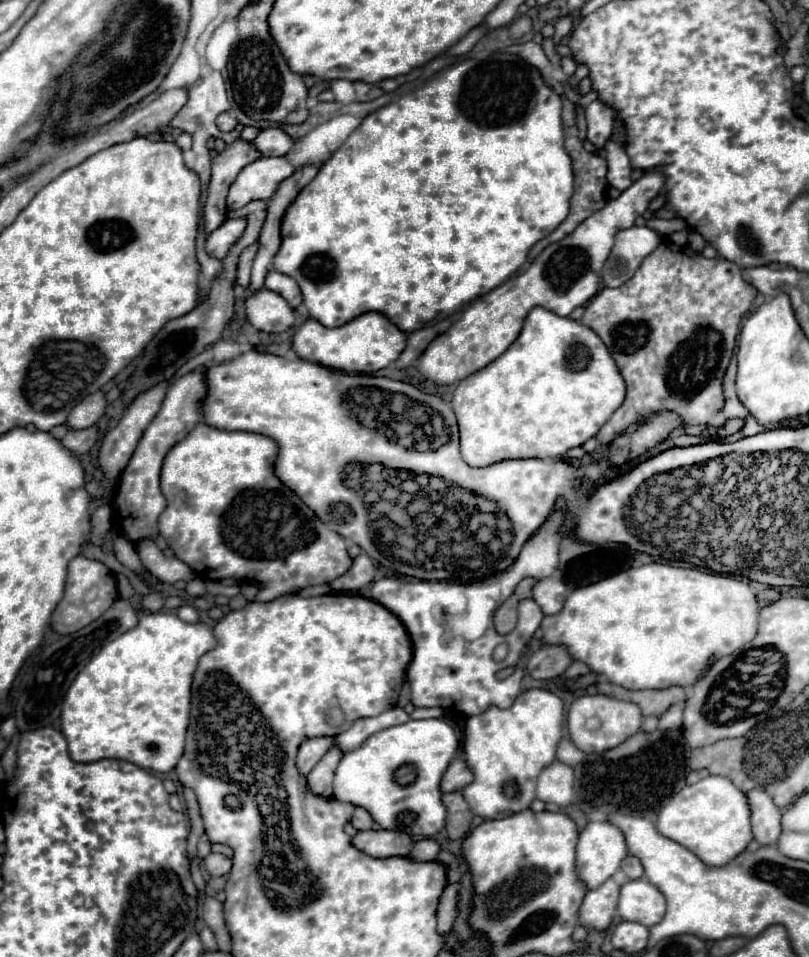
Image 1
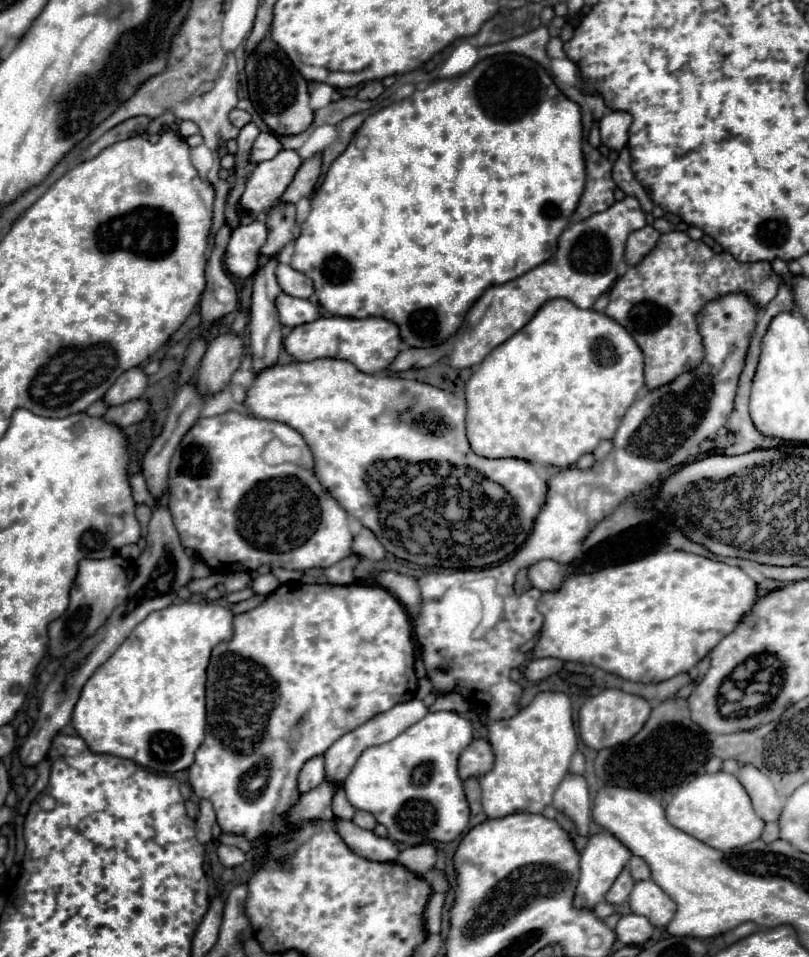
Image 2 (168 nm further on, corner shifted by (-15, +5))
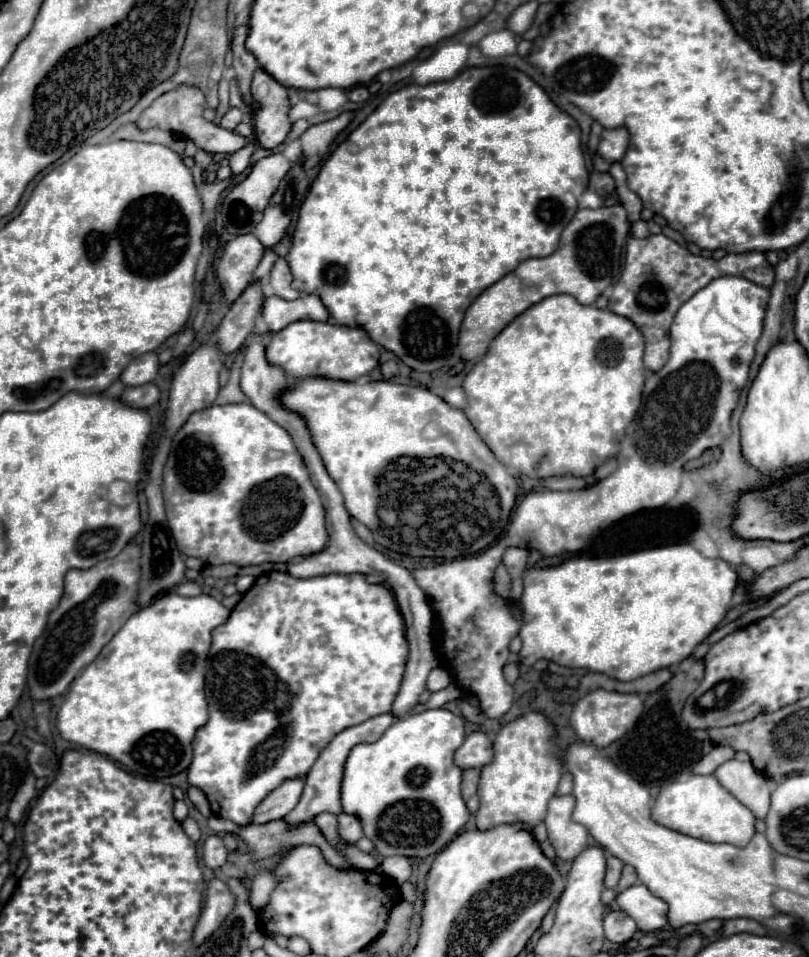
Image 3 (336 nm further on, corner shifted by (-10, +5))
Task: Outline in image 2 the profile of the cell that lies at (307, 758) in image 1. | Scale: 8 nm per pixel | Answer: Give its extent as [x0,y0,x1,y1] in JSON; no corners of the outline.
[298,755,326,793]

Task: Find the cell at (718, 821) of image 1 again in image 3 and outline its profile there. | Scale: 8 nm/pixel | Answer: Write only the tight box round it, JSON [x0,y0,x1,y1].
[651,775,755,847]

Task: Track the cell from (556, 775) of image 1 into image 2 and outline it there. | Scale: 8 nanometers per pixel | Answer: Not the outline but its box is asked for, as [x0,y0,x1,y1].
[552,773,592,835]

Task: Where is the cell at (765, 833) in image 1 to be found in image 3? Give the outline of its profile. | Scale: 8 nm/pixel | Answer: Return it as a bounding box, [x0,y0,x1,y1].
[713,759,771,819]

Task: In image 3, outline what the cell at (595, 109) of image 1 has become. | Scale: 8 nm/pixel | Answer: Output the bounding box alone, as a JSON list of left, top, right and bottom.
[599,129,629,163]

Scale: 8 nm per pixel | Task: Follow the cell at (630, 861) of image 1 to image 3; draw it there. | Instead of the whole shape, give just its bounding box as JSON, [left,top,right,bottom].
[619,865,637,891]

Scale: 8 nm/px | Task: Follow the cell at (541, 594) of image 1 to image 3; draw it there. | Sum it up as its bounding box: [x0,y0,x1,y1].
[501,547,527,601]

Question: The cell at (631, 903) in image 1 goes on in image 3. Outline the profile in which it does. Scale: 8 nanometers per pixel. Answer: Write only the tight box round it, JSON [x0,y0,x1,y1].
[617,885,667,933]

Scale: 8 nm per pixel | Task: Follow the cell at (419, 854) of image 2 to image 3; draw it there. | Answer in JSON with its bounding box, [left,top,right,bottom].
[381,857,411,885]

